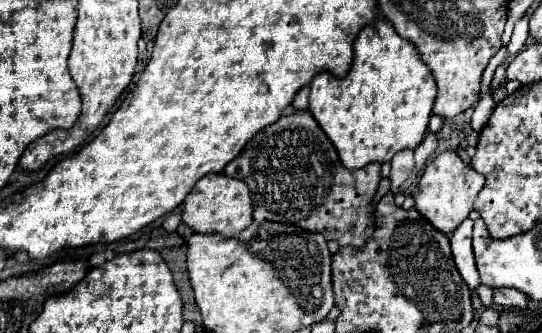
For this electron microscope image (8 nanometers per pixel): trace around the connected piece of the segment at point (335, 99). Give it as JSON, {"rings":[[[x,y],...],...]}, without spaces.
{"rings":[[[377,19],[373,25],[365,27],[359,33],[353,47],[355,47],[355,59],[345,79],[337,79],[329,73],[319,73],[311,81],[309,113],[317,119],[319,127],[335,145],[339,153],[339,161],[347,169],[361,169],[369,163],[391,161],[397,151],[415,149],[425,139],[437,87],[433,77],[429,75],[429,69],[425,67],[421,57],[417,57],[417,51],[413,49],[413,45],[397,37],[397,31],[385,19]]]}

